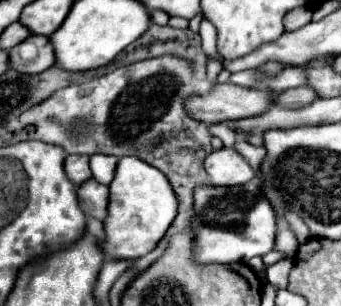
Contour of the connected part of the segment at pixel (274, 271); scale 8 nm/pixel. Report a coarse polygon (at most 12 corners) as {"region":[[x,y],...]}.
{"region":[[281,260],[267,268],[267,284],[287,288],[293,260]]}

